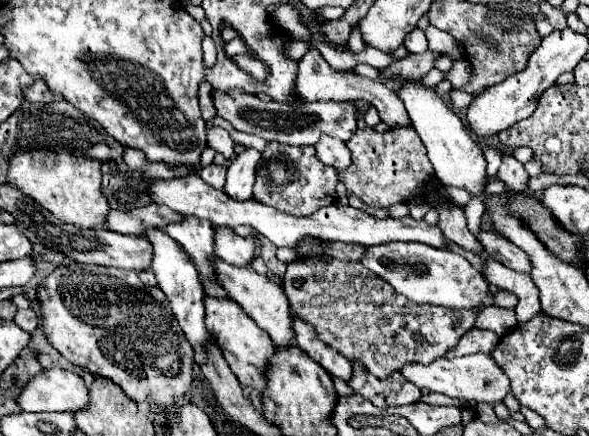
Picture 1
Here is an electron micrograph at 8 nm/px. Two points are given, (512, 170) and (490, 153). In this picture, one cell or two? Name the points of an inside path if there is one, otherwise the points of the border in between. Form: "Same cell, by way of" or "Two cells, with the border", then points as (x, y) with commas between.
Two cells, with the border (495, 179), (497, 172), (499, 171), (499, 168), (502, 164), (502, 153)

